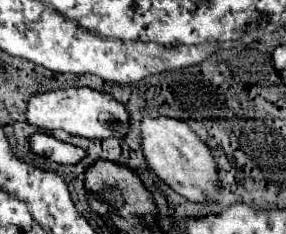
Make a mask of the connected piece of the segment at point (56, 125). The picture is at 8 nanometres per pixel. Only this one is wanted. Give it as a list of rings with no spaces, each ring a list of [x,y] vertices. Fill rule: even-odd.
[[[69,87],[49,93],[39,93],[31,97],[27,105],[27,121],[43,131],[63,129],[71,135],[87,139],[107,139],[107,137],[125,137],[129,133],[129,113],[123,103],[115,101],[109,93],[95,91],[89,87]]]

